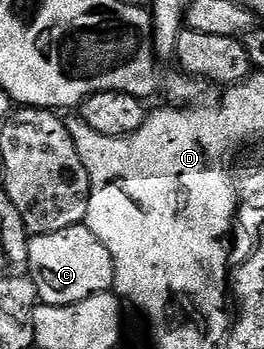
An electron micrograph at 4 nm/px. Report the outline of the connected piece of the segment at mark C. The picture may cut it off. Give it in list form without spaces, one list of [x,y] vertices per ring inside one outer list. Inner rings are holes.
[[[86,225],[58,229],[58,233],[29,238],[27,274],[38,285],[40,302],[46,305],[74,305],[103,291],[111,292],[116,281],[116,266],[102,241]]]

